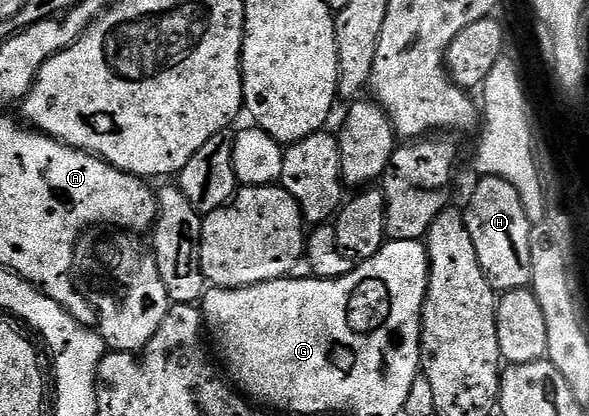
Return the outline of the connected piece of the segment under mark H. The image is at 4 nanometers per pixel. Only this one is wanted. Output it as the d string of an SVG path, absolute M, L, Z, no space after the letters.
M483 176L477 182L464 207L468 234L472 234L472 246L476 246L476 258L495 293L530 288L534 278L532 251L529 250L532 225L528 214L524 214L520 194L516 194L516 186L504 182L504 178Z

